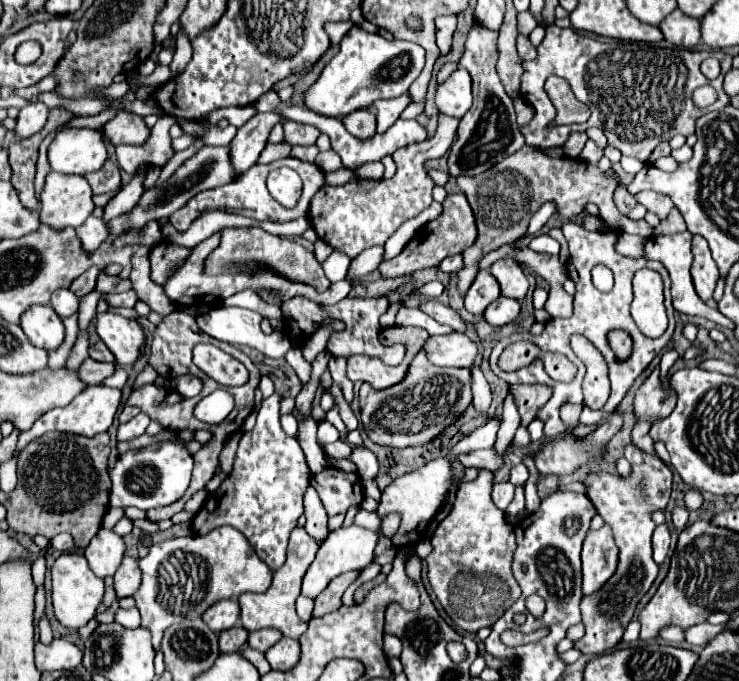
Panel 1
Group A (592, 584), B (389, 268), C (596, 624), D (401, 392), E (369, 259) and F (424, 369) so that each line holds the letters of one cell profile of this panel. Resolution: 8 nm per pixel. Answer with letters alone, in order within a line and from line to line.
A
B
C
D F
E

